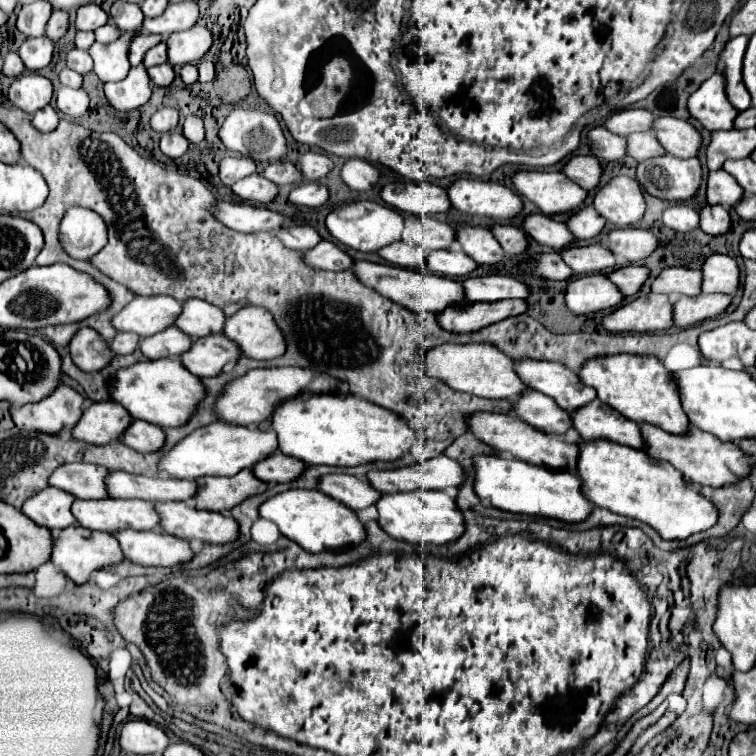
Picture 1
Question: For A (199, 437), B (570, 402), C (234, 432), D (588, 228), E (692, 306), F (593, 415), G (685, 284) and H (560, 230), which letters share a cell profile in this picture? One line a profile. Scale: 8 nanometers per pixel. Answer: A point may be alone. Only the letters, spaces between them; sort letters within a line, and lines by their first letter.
A C
B
D
E
F
G
H

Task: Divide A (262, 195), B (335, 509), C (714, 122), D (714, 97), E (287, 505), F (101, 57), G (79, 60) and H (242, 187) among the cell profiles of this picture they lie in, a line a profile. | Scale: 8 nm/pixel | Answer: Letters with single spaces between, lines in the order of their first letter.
A H
B E
C D
F
G

